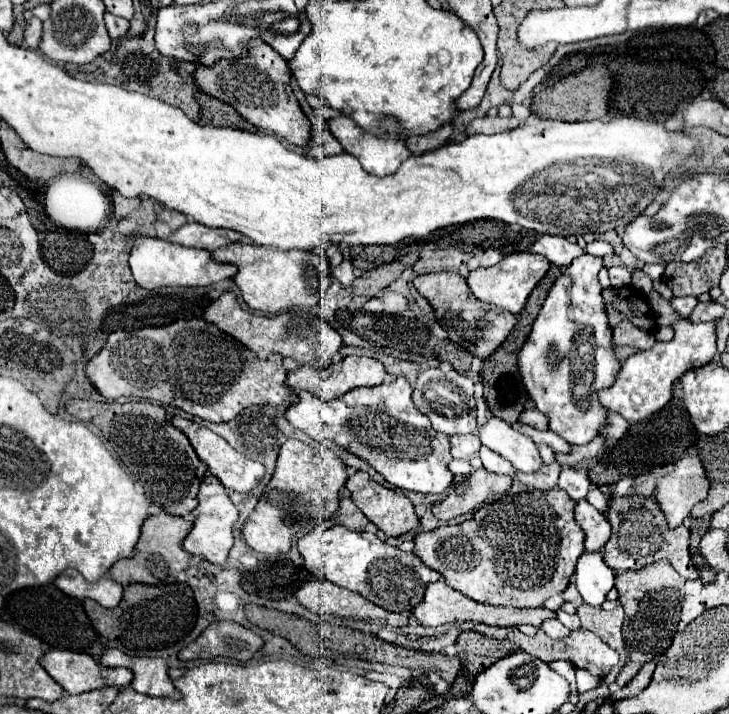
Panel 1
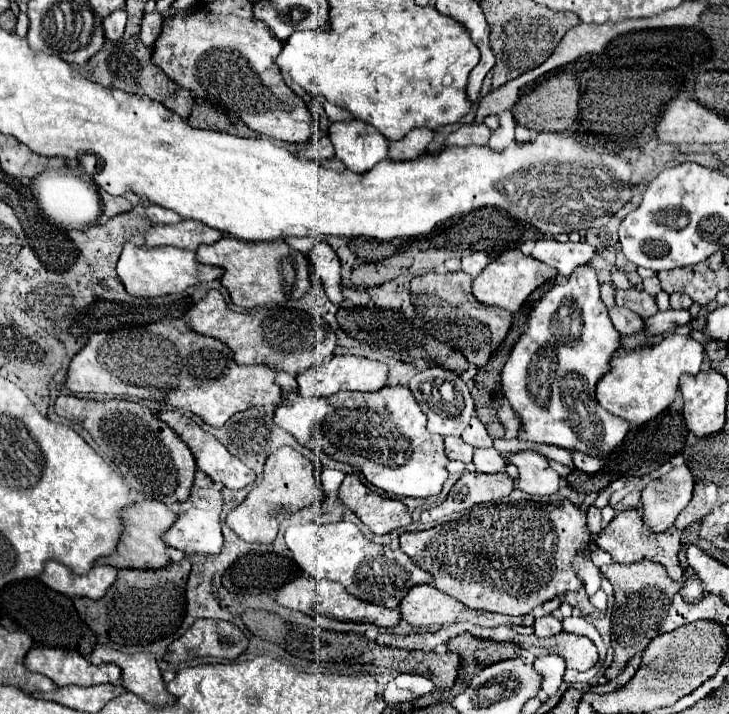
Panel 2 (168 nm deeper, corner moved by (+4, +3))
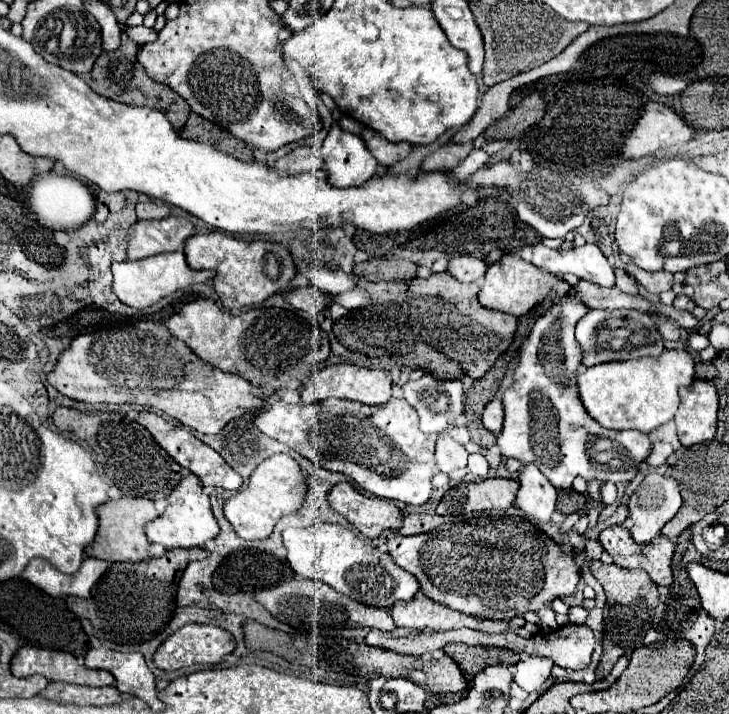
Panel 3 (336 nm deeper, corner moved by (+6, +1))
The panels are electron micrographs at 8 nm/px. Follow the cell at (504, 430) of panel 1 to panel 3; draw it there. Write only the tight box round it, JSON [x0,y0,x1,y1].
[516,463,556,525]

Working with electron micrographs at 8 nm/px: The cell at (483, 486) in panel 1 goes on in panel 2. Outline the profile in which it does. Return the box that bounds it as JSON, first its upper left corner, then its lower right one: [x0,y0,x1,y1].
[434,473,514,517]

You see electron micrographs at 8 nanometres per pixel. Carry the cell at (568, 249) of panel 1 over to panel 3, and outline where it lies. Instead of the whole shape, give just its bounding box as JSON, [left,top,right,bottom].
[532,245,614,287]

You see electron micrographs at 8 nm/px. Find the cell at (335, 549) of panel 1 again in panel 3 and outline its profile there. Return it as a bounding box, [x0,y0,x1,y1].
[282,523,420,611]

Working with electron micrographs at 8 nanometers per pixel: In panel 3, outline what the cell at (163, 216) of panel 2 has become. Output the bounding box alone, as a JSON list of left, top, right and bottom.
[136,201,170,219]

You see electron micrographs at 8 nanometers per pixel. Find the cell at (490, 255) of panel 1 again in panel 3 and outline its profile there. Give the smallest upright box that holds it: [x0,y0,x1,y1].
[448,254,486,283]

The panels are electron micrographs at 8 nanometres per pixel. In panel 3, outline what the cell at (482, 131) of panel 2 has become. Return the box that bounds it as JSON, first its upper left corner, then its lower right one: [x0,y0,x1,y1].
[422,143,474,171]

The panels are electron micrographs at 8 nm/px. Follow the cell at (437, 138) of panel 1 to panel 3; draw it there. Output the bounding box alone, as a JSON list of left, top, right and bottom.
[362,129,412,167]

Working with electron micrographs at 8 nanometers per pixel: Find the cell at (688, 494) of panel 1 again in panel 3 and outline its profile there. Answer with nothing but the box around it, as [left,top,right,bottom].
[628,473,682,543]

